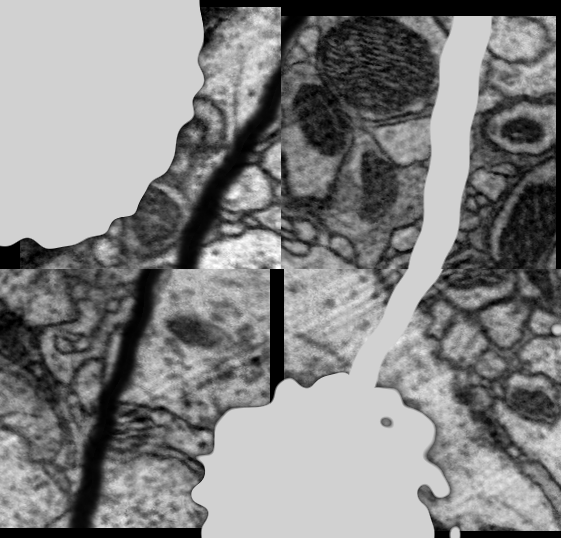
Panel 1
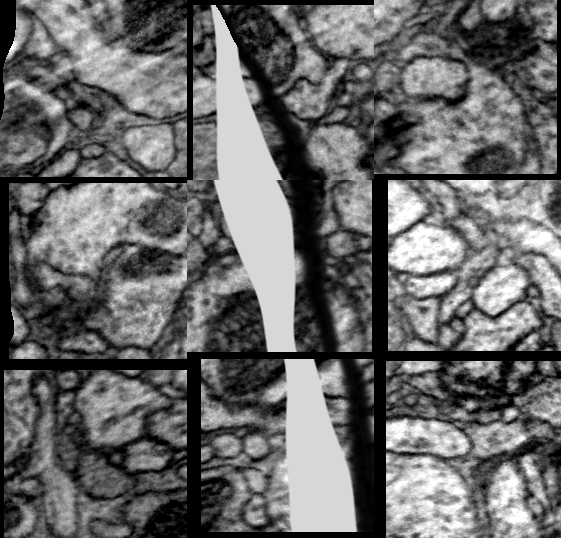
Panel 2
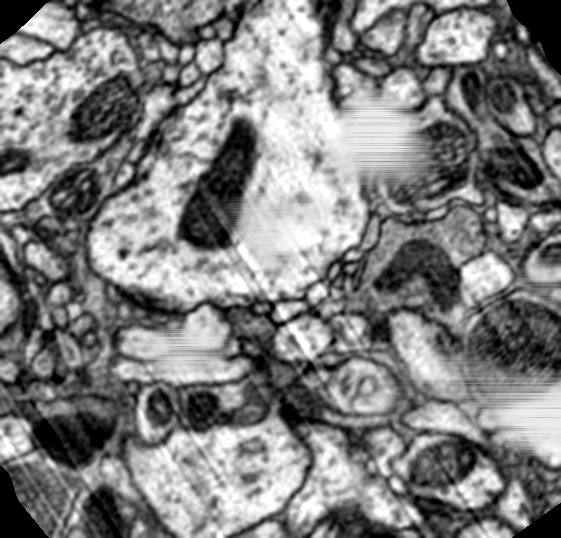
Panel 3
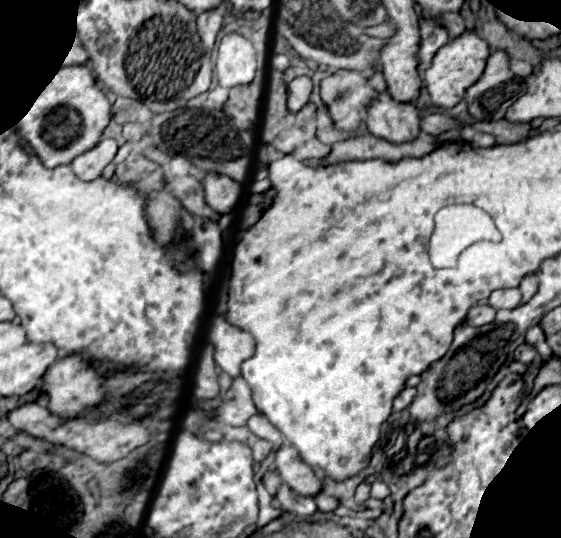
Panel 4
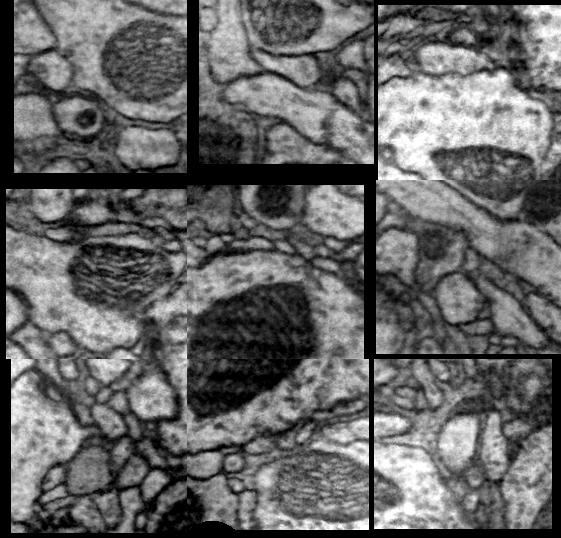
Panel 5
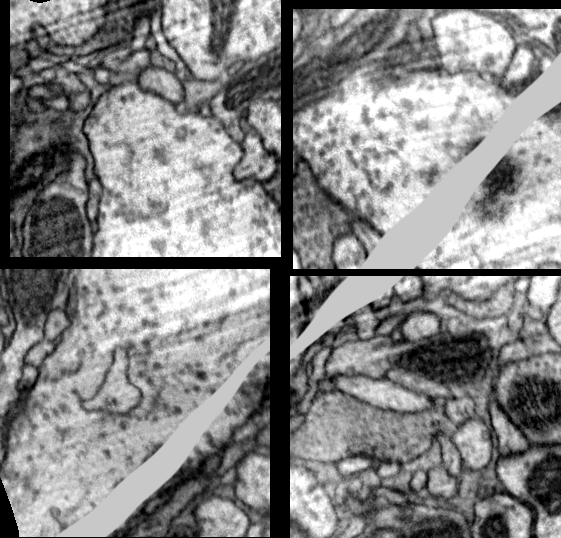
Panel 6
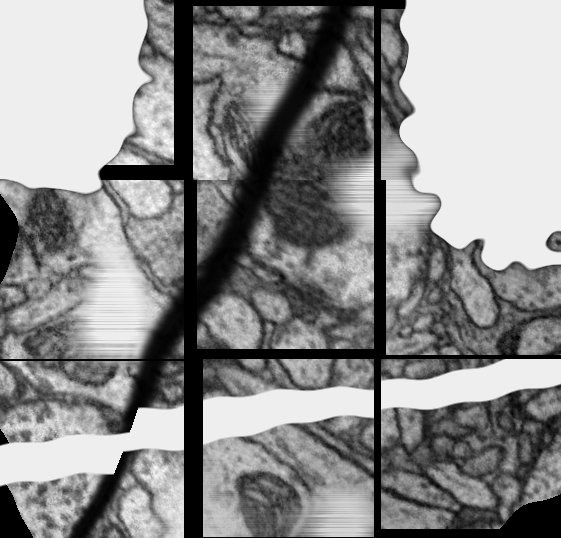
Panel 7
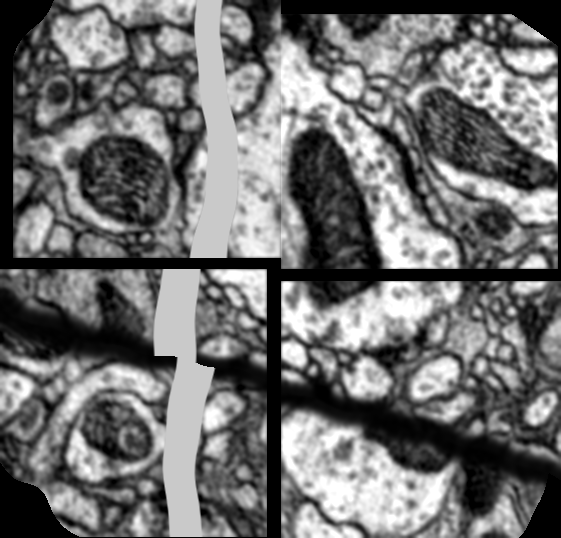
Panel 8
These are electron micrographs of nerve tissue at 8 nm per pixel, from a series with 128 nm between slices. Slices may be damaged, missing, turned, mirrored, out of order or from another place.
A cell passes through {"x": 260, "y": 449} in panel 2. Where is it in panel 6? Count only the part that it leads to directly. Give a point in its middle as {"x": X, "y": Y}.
{"x": 56, "y": 323}

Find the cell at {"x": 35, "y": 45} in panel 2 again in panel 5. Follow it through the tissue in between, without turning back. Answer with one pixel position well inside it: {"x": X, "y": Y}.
{"x": 52, "y": 71}

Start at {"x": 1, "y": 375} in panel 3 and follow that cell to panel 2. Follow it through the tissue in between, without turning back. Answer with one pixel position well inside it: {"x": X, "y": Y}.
{"x": 555, "y": 301}

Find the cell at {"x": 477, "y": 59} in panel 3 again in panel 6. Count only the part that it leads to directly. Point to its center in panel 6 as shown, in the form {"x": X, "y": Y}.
{"x": 221, "y": 525}

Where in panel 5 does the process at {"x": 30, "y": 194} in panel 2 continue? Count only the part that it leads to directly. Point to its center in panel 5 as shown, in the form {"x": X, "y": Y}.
{"x": 50, "y": 199}

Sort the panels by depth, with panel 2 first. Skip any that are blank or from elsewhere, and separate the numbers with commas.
2, 7, 5, 8, 3, 1, 4, 6

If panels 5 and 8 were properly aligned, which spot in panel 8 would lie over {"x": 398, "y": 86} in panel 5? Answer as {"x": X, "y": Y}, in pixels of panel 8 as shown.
{"x": 294, "y": 471}

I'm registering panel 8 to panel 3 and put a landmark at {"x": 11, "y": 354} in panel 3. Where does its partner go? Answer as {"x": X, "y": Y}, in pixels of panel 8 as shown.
{"x": 544, "y": 387}

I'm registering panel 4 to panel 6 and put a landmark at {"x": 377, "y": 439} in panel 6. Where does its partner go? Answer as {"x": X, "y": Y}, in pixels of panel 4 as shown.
{"x": 278, "y": 96}

